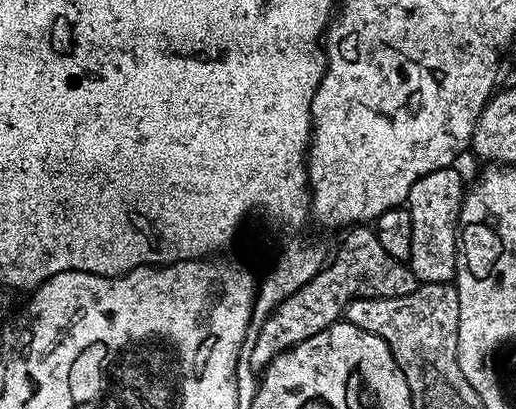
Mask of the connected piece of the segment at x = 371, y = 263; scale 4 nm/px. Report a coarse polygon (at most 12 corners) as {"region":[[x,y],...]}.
{"region":[[355,227],[258,326],[249,360],[325,331],[358,297],[409,295],[410,264]]}

